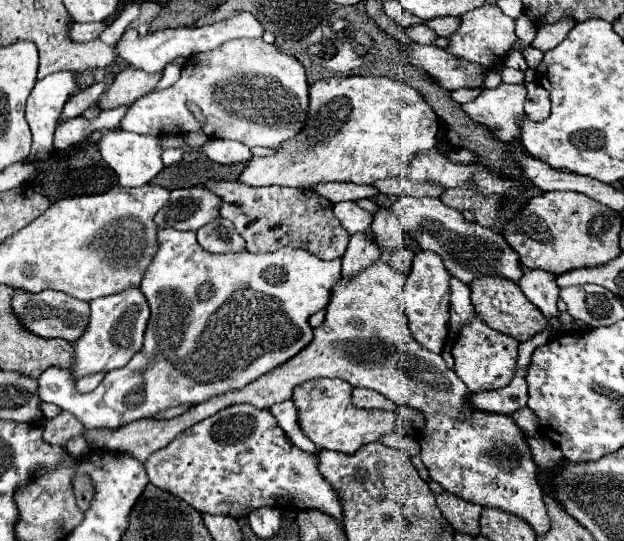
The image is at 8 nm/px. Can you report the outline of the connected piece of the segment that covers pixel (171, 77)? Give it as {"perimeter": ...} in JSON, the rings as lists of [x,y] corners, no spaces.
{"perimeter":[[[176,63],[168,65],[168,67],[164,69],[164,77],[158,81],[156,89],[166,89],[166,87],[174,85],[174,83],[180,79],[180,73],[182,73],[182,67],[180,67],[180,65],[176,65]]]}

